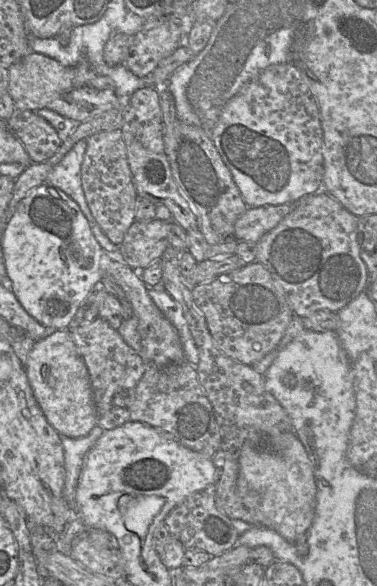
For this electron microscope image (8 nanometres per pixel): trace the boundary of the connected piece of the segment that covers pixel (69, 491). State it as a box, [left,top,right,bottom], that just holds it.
[61,425,104,517]

